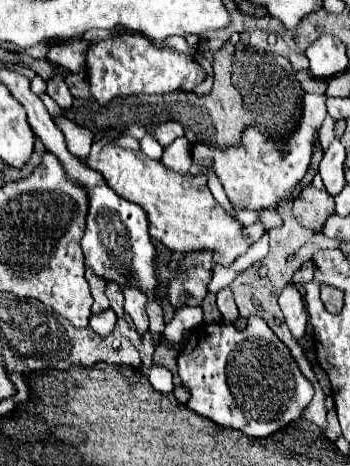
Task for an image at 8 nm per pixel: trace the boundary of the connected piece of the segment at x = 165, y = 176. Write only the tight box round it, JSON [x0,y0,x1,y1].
[87,135,251,267]

